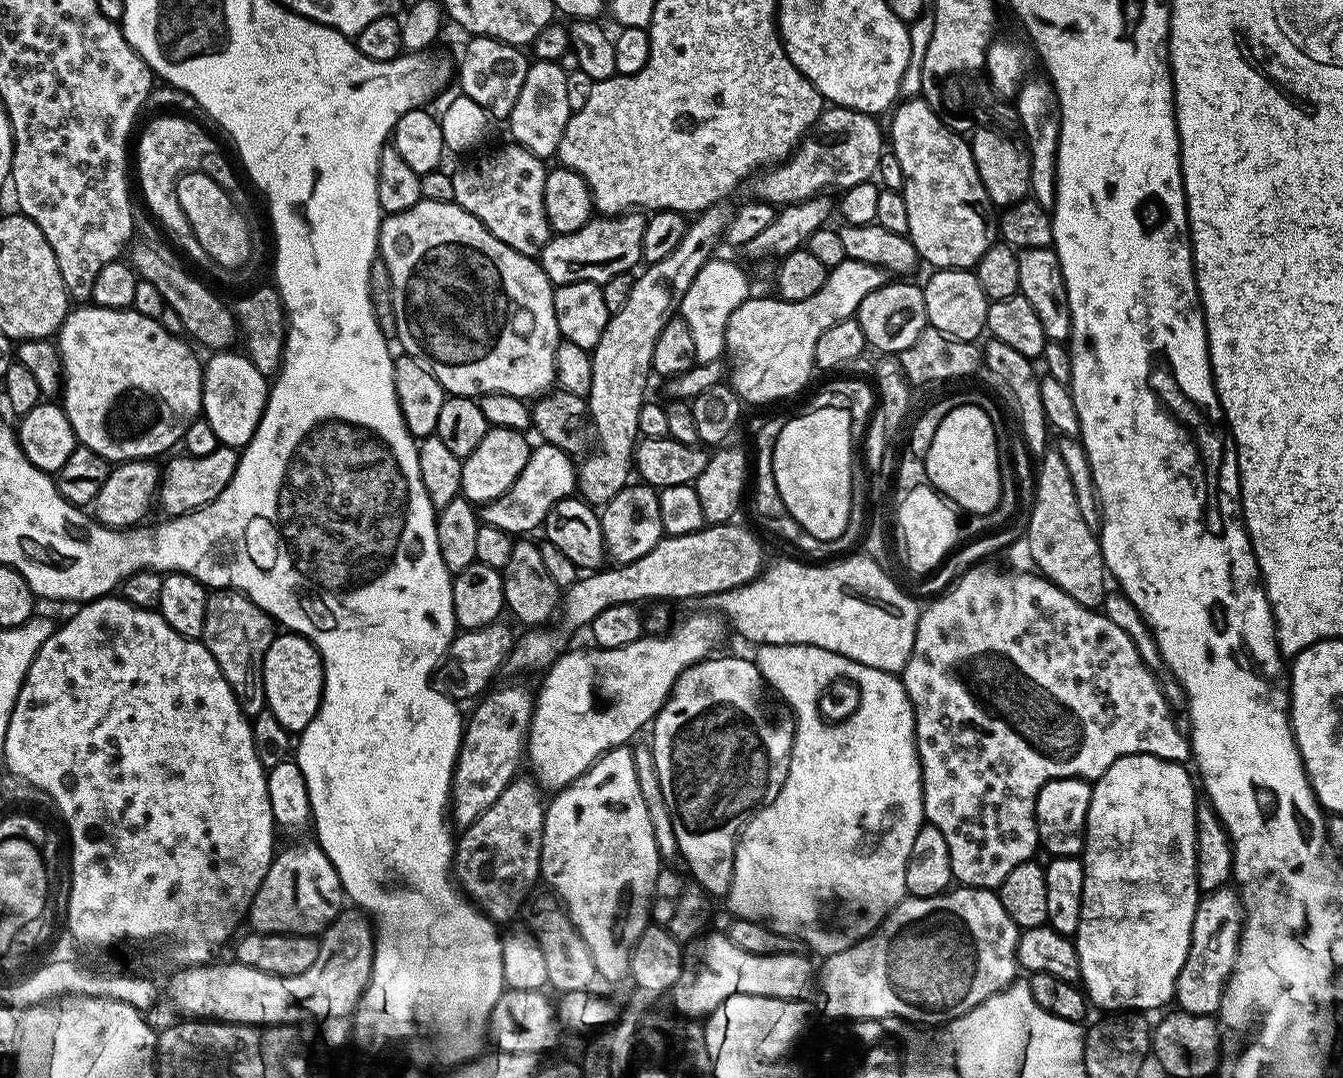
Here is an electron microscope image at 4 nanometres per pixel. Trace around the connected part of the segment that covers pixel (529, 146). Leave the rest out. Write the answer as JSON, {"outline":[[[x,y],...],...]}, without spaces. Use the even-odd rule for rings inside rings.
{"outline":[[[536,60],[529,63],[526,82],[522,82],[522,94],[518,94],[518,102],[514,102],[514,110],[506,121],[507,127],[512,127],[511,139],[515,143],[541,158],[556,156],[556,147],[560,144],[560,139],[566,130],[566,122],[570,115],[568,82],[570,82],[570,76],[560,68],[559,63],[551,60]]]}

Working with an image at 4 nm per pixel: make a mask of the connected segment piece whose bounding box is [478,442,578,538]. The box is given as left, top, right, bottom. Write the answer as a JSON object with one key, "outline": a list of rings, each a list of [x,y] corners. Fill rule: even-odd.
{"outline":[[[537,443],[528,453],[528,461],[522,470],[522,474],[518,474],[518,478],[514,478],[514,482],[510,486],[510,490],[506,490],[506,494],[502,494],[498,498],[494,498],[489,504],[483,505],[479,509],[478,515],[485,524],[494,526],[498,530],[508,533],[513,538],[524,538],[543,525],[546,514],[550,514],[550,510],[558,502],[569,499],[577,491],[576,474],[577,465],[572,465],[573,457],[569,453],[558,450],[558,446]]]}

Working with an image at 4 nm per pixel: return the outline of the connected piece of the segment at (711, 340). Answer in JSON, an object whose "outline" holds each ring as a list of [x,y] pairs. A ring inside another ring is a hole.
{"outline":[[[708,260],[698,270],[698,278],[690,282],[690,290],[680,299],[678,316],[690,326],[690,335],[694,337],[694,354],[697,364],[714,362],[725,355],[724,339],[728,329],[728,319],[742,302],[749,299],[748,276],[732,260]]]}

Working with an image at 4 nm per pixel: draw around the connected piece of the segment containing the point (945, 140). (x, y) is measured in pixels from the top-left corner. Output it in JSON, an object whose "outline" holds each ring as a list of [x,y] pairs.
{"outline":[[[923,98],[901,99],[891,116],[890,150],[902,165],[903,193],[910,217],[908,239],[914,242],[921,261],[925,265],[933,264],[933,269],[975,269],[982,254],[986,254],[988,247],[997,239],[998,224],[994,219],[994,205],[986,194],[986,186],[982,186],[982,178],[978,178],[978,166],[974,166],[971,143],[961,133],[950,131],[941,113],[935,112]]]}

